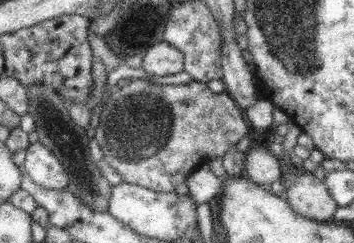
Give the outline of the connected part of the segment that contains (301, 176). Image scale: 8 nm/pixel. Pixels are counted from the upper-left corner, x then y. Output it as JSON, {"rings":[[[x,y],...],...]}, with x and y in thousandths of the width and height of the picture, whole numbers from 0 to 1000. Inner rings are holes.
{"rings":[[[842,695],[819,745],[822,753],[805,782],[808,823],[825,852],[825,864],[833,864],[847,889],[859,889],[859,897],[876,897],[876,905],[893,905],[893,914],[941,909],[941,872],[952,840],[932,807],[910,741],[893,737],[881,712]]]}

